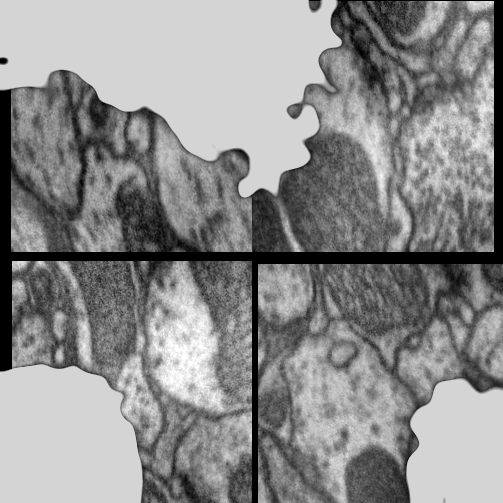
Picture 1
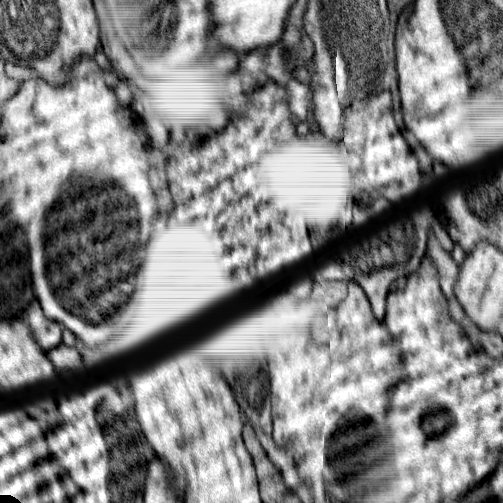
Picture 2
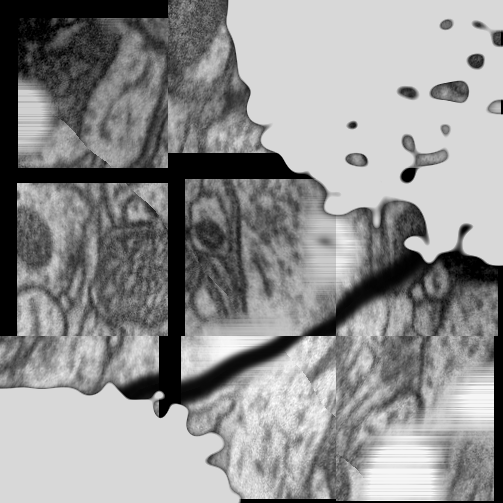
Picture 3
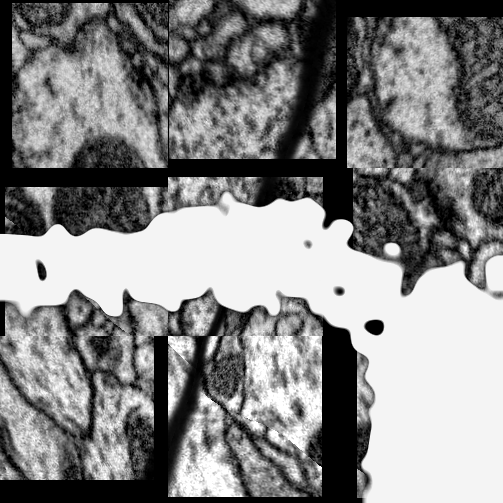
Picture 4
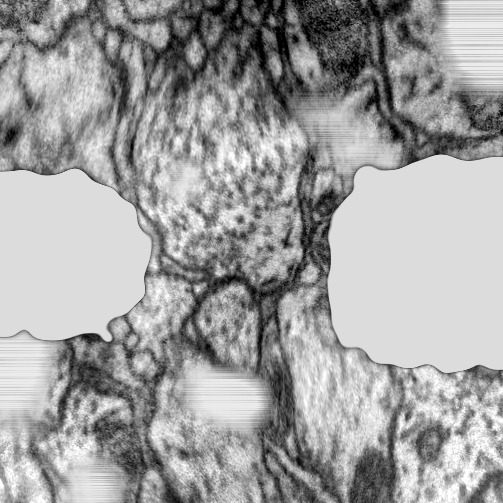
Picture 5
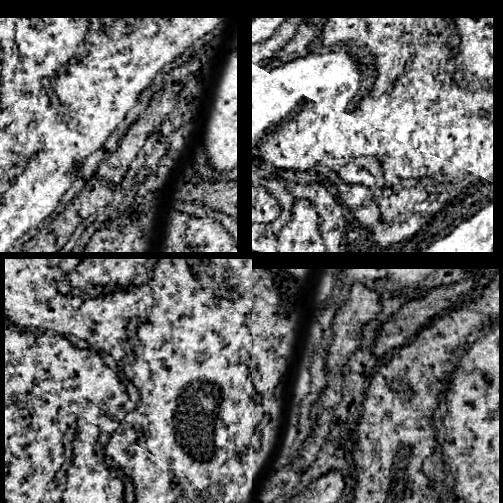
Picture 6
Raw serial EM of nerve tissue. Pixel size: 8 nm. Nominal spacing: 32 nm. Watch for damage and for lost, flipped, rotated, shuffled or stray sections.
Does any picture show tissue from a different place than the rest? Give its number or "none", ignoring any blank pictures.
6

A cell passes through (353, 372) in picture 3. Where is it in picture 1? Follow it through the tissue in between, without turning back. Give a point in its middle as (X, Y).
(138, 136)

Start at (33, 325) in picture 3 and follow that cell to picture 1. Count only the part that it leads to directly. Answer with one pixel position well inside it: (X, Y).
(494, 351)

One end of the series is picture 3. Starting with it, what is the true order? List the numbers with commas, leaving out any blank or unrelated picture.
3, 5, 2, 4, 1

